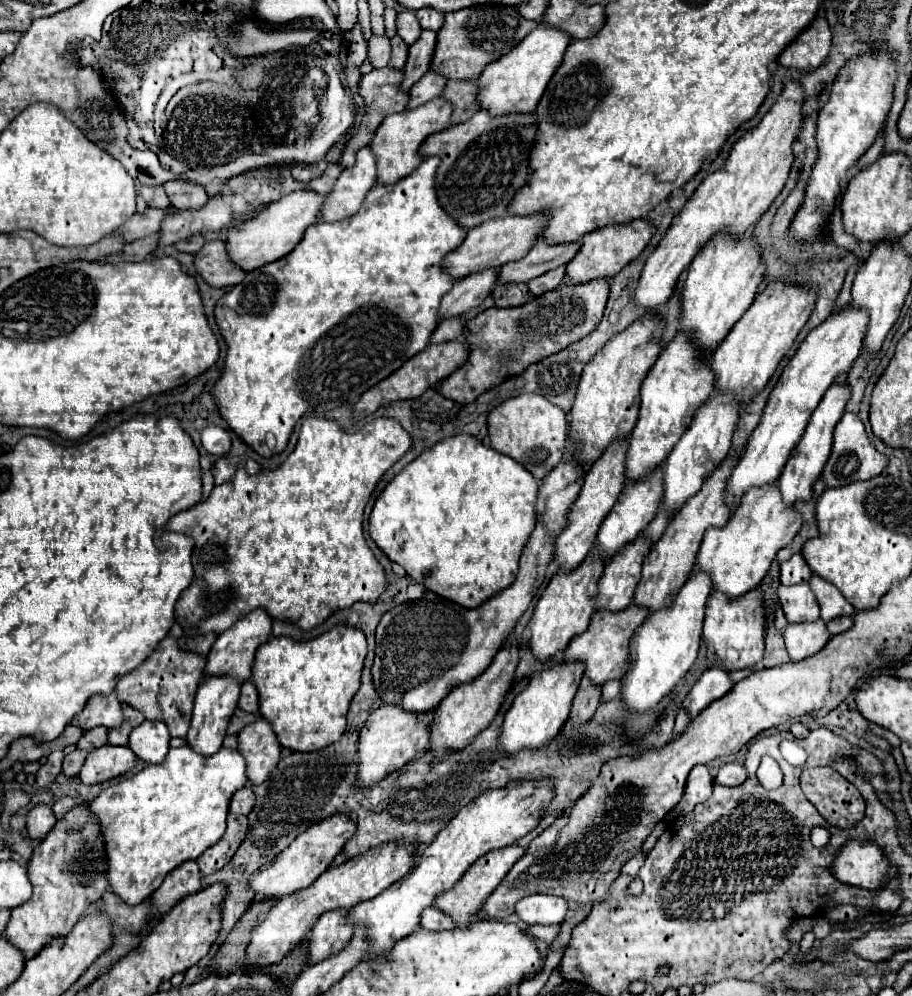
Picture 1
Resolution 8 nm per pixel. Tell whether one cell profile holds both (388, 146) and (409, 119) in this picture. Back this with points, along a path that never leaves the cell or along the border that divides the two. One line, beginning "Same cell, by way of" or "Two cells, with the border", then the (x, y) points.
Same cell, by way of (396, 131)

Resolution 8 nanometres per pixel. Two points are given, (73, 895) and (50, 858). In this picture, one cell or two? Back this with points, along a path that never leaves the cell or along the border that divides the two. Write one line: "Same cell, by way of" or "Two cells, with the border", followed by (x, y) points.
Same cell, by way of (68, 889)

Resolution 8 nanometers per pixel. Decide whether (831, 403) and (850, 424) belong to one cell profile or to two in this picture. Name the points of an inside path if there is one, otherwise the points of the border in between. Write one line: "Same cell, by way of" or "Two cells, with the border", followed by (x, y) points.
Two cells, with the border (821, 477), (822, 470), (832, 451), (836, 426), (845, 412)

